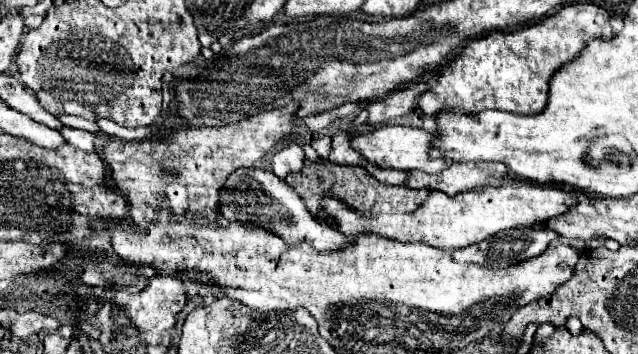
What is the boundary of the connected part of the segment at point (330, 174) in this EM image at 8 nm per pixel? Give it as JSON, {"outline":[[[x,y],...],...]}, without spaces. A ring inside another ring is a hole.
{"outline":[[[321,162],[316,166],[310,166],[308,170],[302,170],[300,174],[288,174],[286,182],[293,187],[293,190],[300,194],[308,210],[321,219],[330,223],[328,216],[321,207],[323,194],[340,196],[344,204],[348,204],[354,210],[366,212],[366,214],[389,214],[402,215],[414,212],[428,198],[430,190],[410,190],[408,186],[392,186],[392,184],[380,184],[374,176],[370,176],[360,166],[338,166],[332,162]],[[298,178],[298,182],[294,182]]]}

